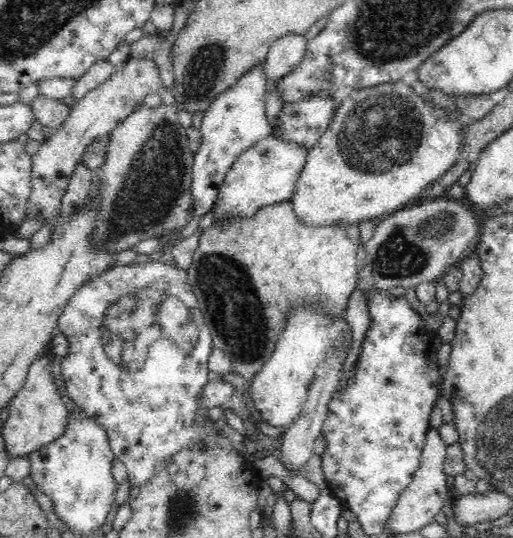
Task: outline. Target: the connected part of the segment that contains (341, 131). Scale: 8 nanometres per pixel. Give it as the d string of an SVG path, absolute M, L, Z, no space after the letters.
M401 80L363 89L350 88L336 93L336 98L338 108L334 118L320 140L307 152L307 161L291 196L294 212L306 226L339 224L346 227L365 219L378 221L412 204L419 192L448 172L460 154L461 130L465 124L460 118L453 121L446 110L424 100Z

